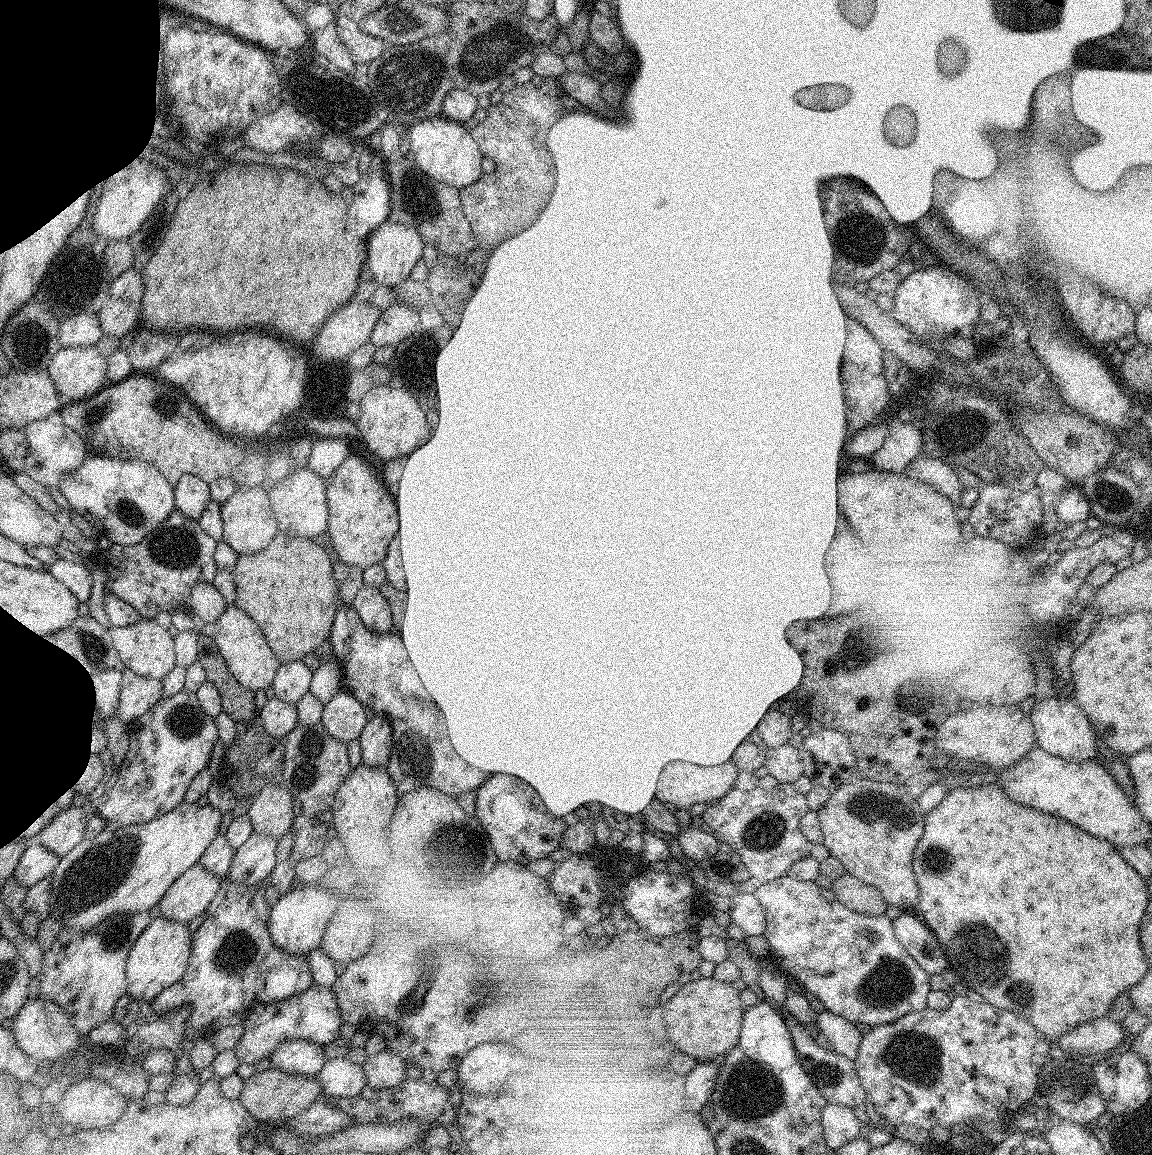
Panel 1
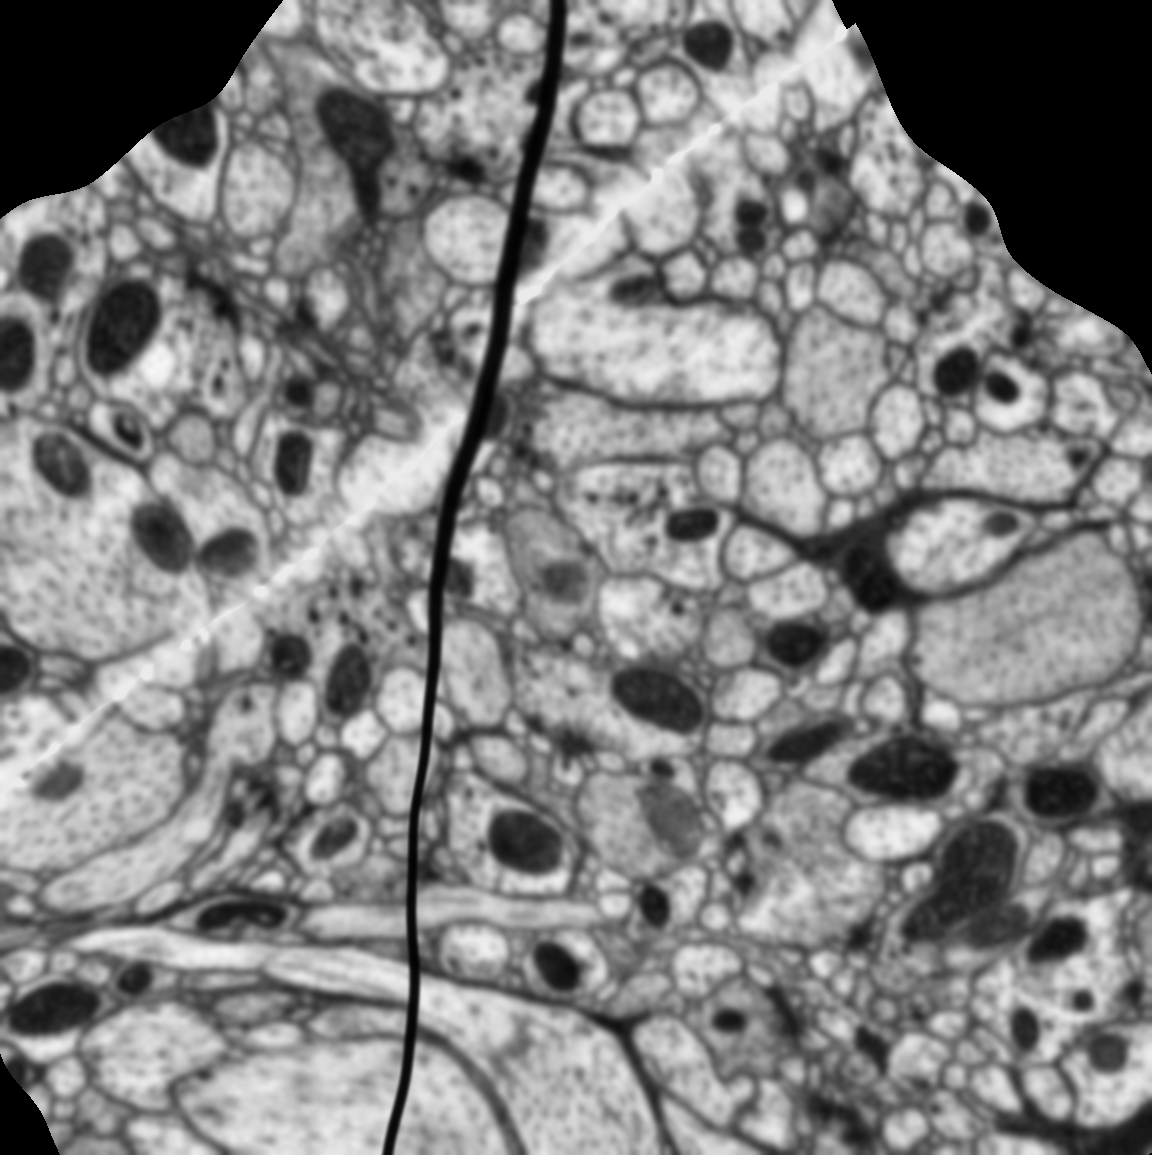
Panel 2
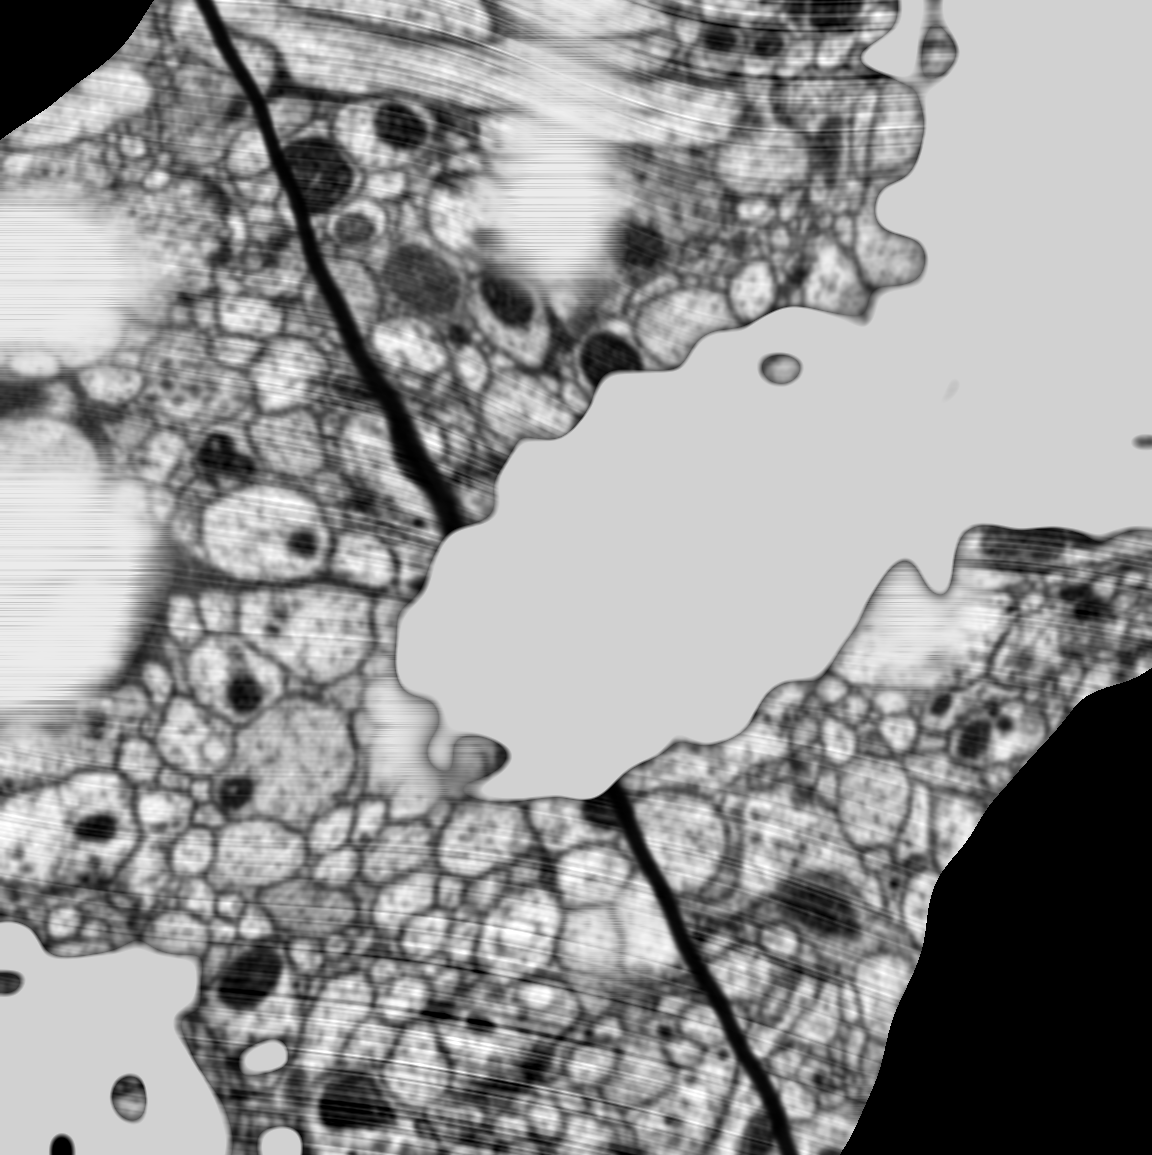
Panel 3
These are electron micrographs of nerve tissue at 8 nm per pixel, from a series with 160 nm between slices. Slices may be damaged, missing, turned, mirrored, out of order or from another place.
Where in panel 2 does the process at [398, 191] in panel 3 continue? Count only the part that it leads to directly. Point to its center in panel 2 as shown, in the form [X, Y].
[615, 905]

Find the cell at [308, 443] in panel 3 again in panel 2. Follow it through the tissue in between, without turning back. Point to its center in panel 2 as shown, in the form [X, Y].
[729, 642]

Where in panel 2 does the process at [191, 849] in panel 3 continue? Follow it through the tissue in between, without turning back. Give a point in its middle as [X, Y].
[900, 324]

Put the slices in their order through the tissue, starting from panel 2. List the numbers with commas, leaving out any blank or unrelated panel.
2, 1, 3

